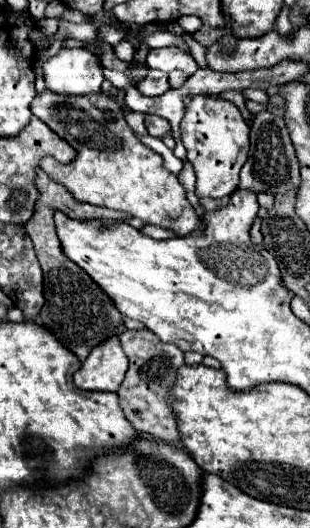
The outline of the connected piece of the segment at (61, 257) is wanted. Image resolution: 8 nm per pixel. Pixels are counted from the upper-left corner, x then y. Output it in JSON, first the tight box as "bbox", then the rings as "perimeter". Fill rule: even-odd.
{"bbox":[23,167,131,361],"perimeter":[[[39,167],[35,169],[35,187],[41,193],[33,211],[33,217],[23,225],[29,239],[33,241],[37,259],[41,263],[43,269],[43,285],[45,285],[45,305],[41,309],[41,323],[67,347],[71,349],[79,361],[85,361],[85,357],[89,355],[89,349],[93,349],[93,345],[99,345],[101,341],[105,341],[105,337],[111,335],[119,335],[123,331],[121,327],[121,313],[117,313],[117,309],[113,309],[109,297],[105,297],[105,293],[101,293],[101,289],[97,289],[97,285],[93,283],[93,279],[81,271],[77,265],[73,265],[73,261],[69,261],[61,249],[61,243],[57,241],[57,233],[55,233],[55,225],[53,225],[53,211],[59,209],[69,217],[81,217],[81,219],[107,219],[107,221],[121,221],[131,216],[121,211],[113,211],[107,207],[95,207],[89,203],[79,203],[73,199],[73,195],[59,183],[55,183],[49,175],[45,175]]]}

